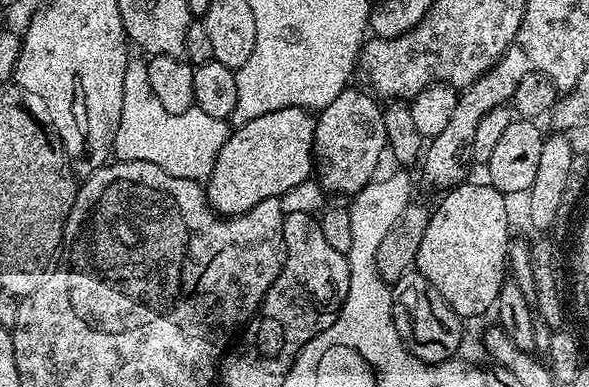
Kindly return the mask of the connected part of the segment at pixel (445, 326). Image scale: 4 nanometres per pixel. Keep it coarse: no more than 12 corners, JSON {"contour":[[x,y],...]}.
{"contour":[[420,271],[392,286],[398,336],[423,362],[457,357],[460,315]]}

